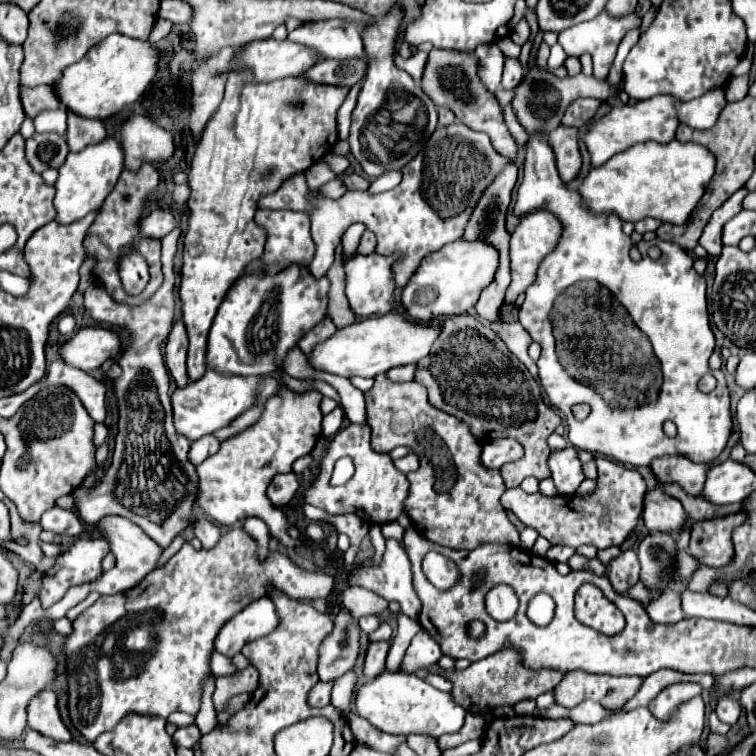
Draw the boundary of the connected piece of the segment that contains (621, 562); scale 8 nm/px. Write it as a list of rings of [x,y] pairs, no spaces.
[[[634,550],[620,552],[620,556],[610,560],[610,564],[606,566],[606,576],[618,594],[626,594],[628,588],[632,588],[640,578],[640,564],[636,552]]]

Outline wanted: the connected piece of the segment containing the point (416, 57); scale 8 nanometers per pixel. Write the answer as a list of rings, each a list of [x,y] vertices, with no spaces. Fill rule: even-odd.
[[[416,52],[416,54],[412,54],[408,60],[404,60],[404,58],[400,58],[398,54],[396,54],[396,64],[398,64],[398,68],[402,68],[404,72],[408,72],[416,82],[420,82],[422,80],[422,74],[424,74],[424,66],[426,66],[426,60],[428,60],[428,54],[426,52]]]

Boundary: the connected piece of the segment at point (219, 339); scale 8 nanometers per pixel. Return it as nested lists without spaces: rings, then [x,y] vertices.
[[[290,266],[276,276],[242,276],[234,282],[218,308],[208,334],[206,366],[218,374],[268,376],[278,374],[284,354],[304,332],[326,318],[328,278],[314,280],[308,268]]]

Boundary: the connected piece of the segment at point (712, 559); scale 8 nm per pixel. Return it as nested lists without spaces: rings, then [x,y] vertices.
[[[742,512],[724,518],[712,518],[704,522],[694,522],[690,532],[690,554],[702,566],[722,568],[734,558],[732,530],[744,522]]]

